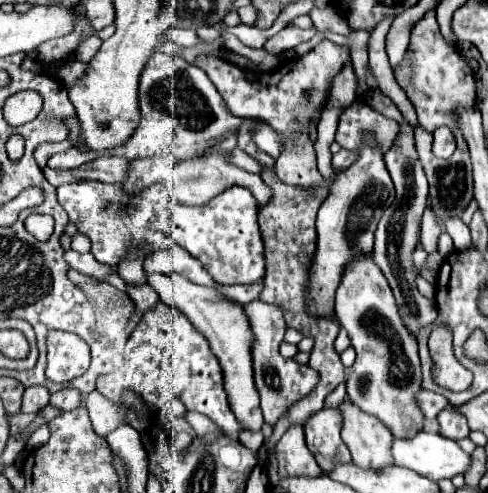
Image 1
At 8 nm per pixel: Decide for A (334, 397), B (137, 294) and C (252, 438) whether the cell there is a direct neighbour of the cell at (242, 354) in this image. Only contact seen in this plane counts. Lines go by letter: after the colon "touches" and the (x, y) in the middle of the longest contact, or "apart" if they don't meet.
A: apart
B: touches (154, 290)
C: touches (251, 429)

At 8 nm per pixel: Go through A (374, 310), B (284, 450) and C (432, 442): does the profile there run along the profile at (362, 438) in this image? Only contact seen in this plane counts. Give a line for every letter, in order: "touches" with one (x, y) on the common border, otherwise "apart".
A: touches (371, 414)
B: apart
C: touches (390, 450)

